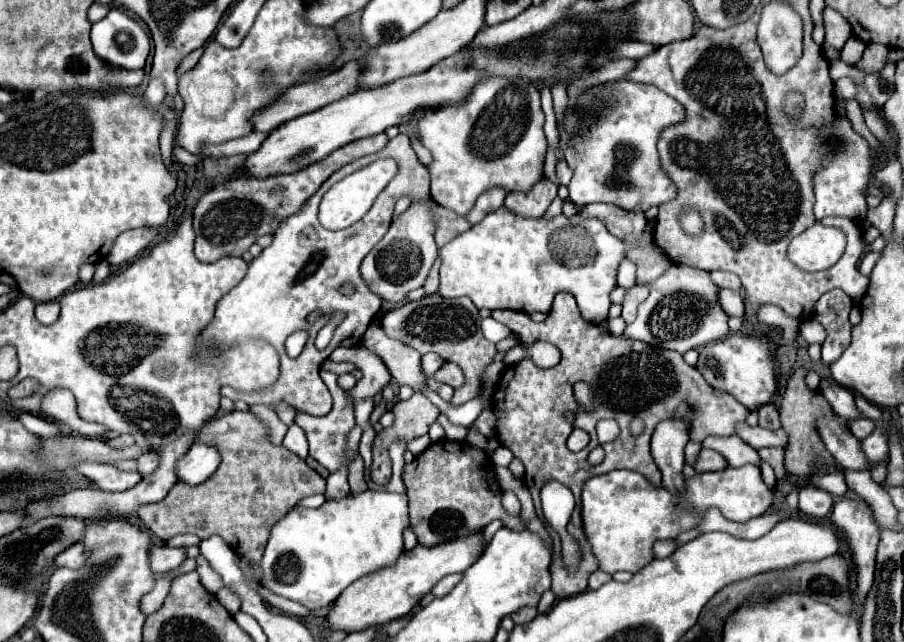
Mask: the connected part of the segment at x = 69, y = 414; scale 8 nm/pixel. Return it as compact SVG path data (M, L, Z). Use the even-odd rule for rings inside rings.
M52 389L52 393L48 393L44 397L42 411L63 425L64 428L60 429L64 434L73 432L84 435L84 437L100 437L100 435L108 433L108 427L104 427L104 425L80 421L80 417L76 413L75 397L68 389Z

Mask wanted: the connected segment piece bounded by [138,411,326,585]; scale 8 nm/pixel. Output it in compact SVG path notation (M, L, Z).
M232 411L214 417L196 433L194 443L218 449L222 461L216 473L196 487L176 483L166 499L142 505L138 517L162 541L188 531L202 531L198 533L200 539L220 535L240 559L250 561L254 581L260 585L260 559L268 541L268 529L304 497L324 493L326 481L284 445L272 445L266 427L250 411Z

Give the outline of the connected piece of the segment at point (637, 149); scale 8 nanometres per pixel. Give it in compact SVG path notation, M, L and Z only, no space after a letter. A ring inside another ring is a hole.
M614 81L604 83L582 93L574 109L566 111L564 127L570 133L568 149L564 151L566 163L574 169L574 177L568 185L570 199L580 207L586 203L612 203L626 211L640 213L662 201L670 201L676 195L676 187L668 181L658 165L656 141L664 127L680 123L684 119L684 109L670 95L666 95L656 85L644 85L634 81Z

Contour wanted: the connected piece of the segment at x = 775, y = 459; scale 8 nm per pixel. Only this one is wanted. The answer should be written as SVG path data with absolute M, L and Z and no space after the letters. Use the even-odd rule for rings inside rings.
M760 449L758 455L760 455L762 461L766 461L766 463L772 465L778 481L788 475L786 467L784 467L784 449Z

